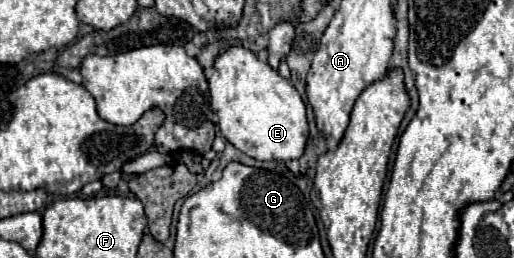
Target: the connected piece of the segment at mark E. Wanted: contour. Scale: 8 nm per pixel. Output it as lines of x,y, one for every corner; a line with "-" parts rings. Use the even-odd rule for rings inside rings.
230,46
214,58
214,74
208,80
210,108
218,116
218,128
230,144
256,160
300,158
308,140
306,106
296,88
244,46

